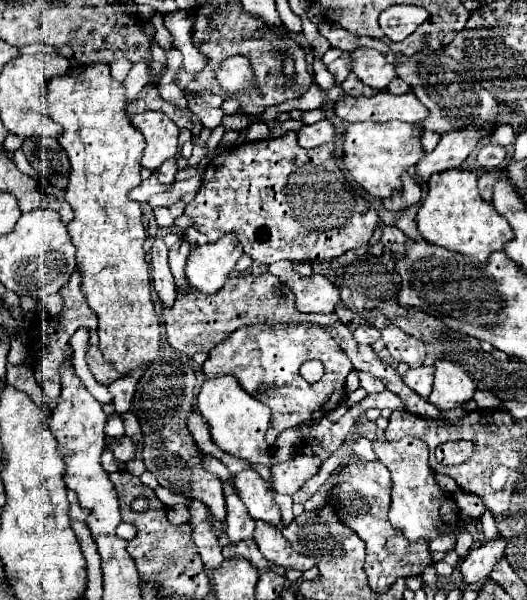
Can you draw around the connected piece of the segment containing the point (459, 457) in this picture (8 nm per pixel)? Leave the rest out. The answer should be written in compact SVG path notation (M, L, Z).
M452 441L439 445L435 450L435 456L442 465L459 465L464 463L474 451L472 441Z

